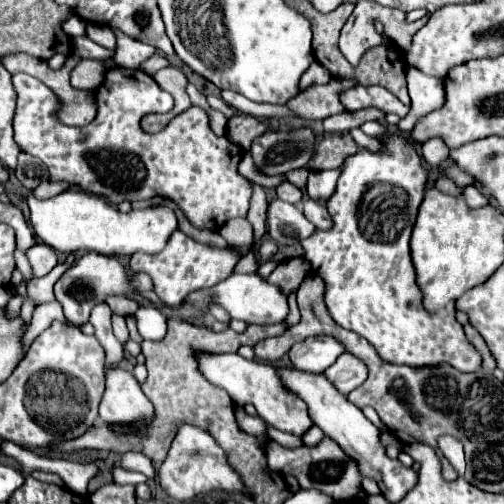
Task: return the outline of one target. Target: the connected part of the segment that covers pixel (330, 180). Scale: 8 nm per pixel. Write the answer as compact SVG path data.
M332 169L332 171L310 171L308 185L306 185L308 195L314 201L316 199L328 199L334 193L334 189L336 189L338 177L340 177L340 169Z

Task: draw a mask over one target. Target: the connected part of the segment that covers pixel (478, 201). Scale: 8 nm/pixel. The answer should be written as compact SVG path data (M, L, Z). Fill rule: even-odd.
M466 185L466 187L462 187L462 197L464 197L466 205L470 205L472 209L488 205L488 197L484 197L482 193L478 193L478 189L476 189L474 185Z

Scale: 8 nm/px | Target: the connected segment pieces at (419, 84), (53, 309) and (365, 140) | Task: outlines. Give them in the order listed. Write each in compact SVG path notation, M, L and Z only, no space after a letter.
M408 67L406 69L406 83L408 83L408 93L410 93L412 105L410 105L410 113L398 123L400 135L406 135L418 117L442 107L442 103L444 103L442 79L424 75L418 69Z
M58 301L44 303L44 305L40 305L38 309L34 309L32 323L30 323L28 331L26 331L26 333L24 333L24 337L22 337L24 353L28 351L28 347L30 347L30 343L34 341L34 337L36 337L38 333L42 333L42 331L50 325L50 321L54 321L54 319L64 319L64 313L62 313L62 307L60 307L60 303L58 303Z
M359 127L352 129L350 134L357 143L358 147L367 148L373 152L377 152L381 149L382 145L380 141L375 138L366 136Z

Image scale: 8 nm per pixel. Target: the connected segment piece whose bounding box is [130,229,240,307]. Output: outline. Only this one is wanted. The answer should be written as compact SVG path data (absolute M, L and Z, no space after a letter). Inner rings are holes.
M176 229L170 235L168 247L162 253L156 253L156 255L134 253L130 257L130 271L148 273L154 285L154 293L160 297L160 301L168 307L178 307L188 293L204 289L204 287L212 287L220 283L222 279L226 279L232 273L238 259L240 259L240 253L234 251L232 247L214 249L210 245L196 243L188 235L184 235L180 229Z

